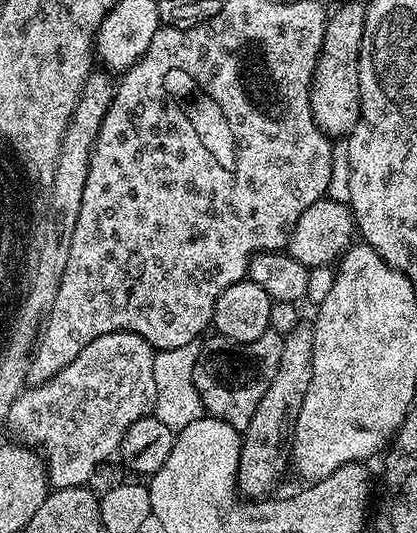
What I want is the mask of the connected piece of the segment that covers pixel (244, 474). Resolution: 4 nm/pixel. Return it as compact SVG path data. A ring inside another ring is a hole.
M299 323L292 332L285 334L280 351L280 367L264 391L264 399L252 415L252 423L241 434L242 451L240 453L237 490L246 499L269 498L282 472L288 469L288 450L292 445L294 424L304 395L308 395L308 383L312 383L312 361L314 359L314 326L310 323Z

